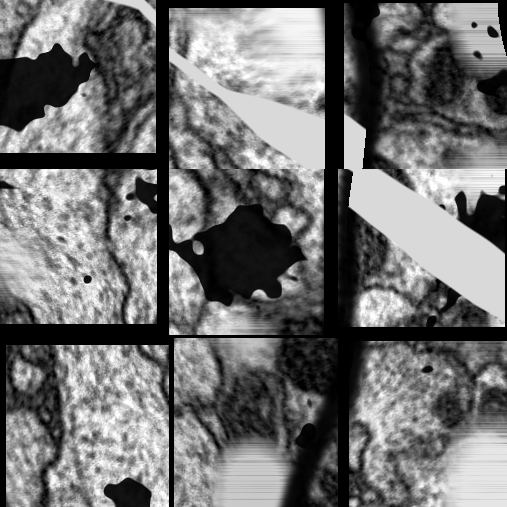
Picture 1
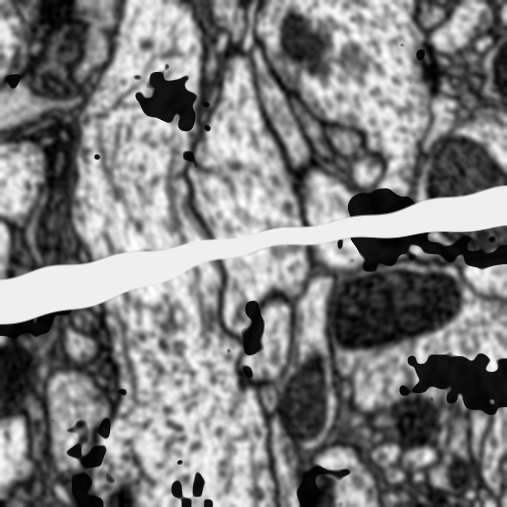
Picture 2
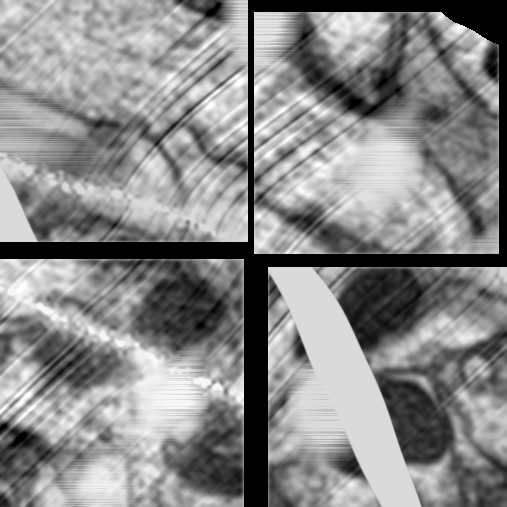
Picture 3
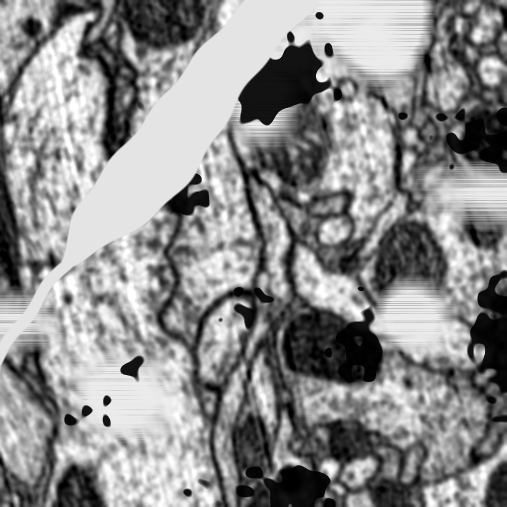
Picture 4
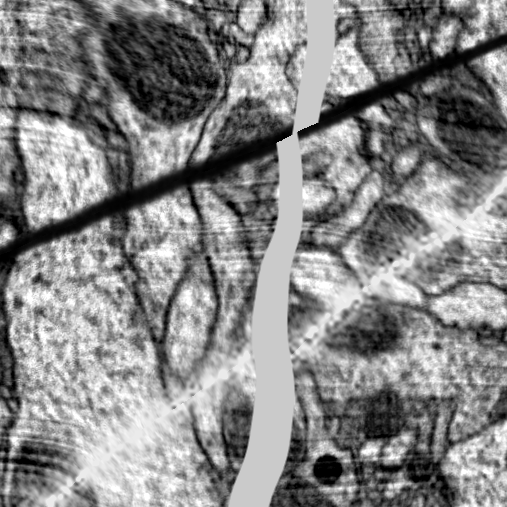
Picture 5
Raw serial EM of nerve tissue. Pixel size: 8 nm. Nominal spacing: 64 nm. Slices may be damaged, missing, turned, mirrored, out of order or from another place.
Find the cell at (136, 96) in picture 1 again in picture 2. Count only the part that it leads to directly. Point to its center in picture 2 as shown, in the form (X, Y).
(222, 40)

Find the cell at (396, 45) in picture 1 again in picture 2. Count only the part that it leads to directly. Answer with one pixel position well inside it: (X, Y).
(482, 45)

